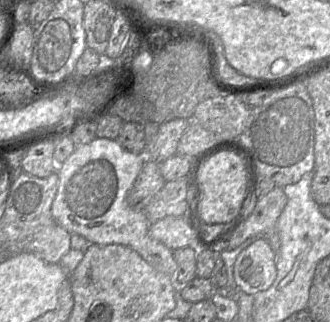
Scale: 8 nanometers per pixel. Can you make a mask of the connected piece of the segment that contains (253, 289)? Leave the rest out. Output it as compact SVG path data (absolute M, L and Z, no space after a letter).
M259 238L237 257L233 266L236 286L246 294L255 295L268 289L276 278L276 255L269 243Z

